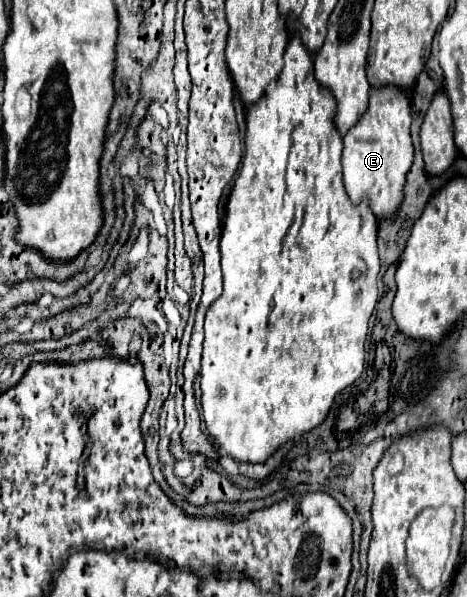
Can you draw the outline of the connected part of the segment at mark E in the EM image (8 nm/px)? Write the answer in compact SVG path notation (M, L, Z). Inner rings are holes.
M387 86L383 90L371 90L371 102L367 112L343 138L343 178L345 178L347 196L353 204L365 202L371 208L371 212L377 216L377 220L391 220L397 216L397 210L401 208L405 178L413 164L413 140L409 128L411 128L409 96L405 96L401 90L393 86Z

